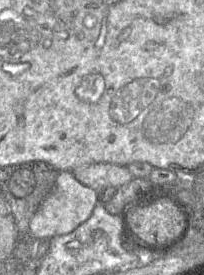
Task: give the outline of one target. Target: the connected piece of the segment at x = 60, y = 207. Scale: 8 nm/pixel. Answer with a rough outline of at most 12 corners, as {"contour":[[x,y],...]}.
{"contour":[[60,171],[30,220],[37,239],[68,234],[98,193]]}

